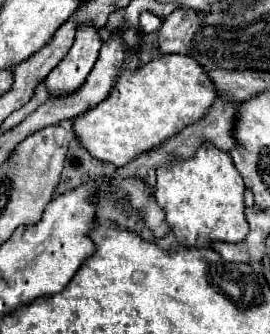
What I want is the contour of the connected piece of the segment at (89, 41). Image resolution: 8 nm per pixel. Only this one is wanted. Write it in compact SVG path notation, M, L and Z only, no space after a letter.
M90 22L78 24L74 46L44 82L48 94L60 96L78 90L86 80L86 76L90 74L94 62L98 60L100 48L102 48L102 38L98 34L98 28Z

